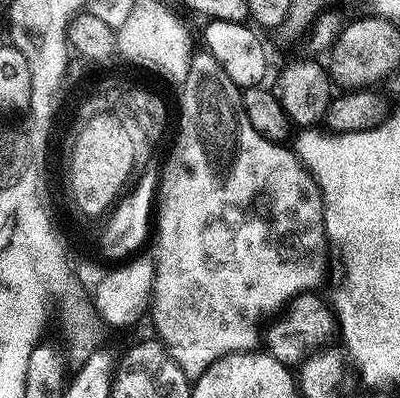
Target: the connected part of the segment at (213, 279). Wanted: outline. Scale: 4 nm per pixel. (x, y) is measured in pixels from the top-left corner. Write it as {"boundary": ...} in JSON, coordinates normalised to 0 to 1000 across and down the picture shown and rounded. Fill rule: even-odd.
{"boundary":[[[520,128],[485,131],[483,146],[473,153],[473,176],[468,178],[468,198],[450,206],[448,224],[453,224],[453,317],[443,324],[443,347],[433,354],[433,377],[423,384],[423,397],[400,417],[400,467],[390,482],[388,497],[388,580],[393,570],[393,636],[388,633],[388,673],[383,678],[383,744],[378,751],[378,781],[383,771],[383,817],[393,824],[390,844],[398,849],[405,867],[420,877],[423,889],[448,912],[448,922],[475,952],[488,952],[510,927],[538,907],[538,902],[558,894],[560,887],[620,887],[640,879],[648,867],[648,827],[643,837],[643,817],[638,807],[645,802],[650,786],[668,786],[678,776],[695,779],[710,769],[730,746],[745,736],[758,736],[785,724],[783,714],[793,706],[793,653],[803,646],[803,623],[815,623],[818,598],[813,593],[813,548],[808,543],[808,518],[803,513],[803,485],[793,477],[793,465],[785,462],[780,445],[765,432],[763,417],[740,389],[730,372],[710,374],[710,362],[673,352],[670,344],[648,339],[648,329],[638,329],[638,319],[628,319],[628,299],[618,299],[618,279],[603,256],[605,226],[595,221],[588,206],[580,204],[578,191],[568,188],[550,151]]]}

